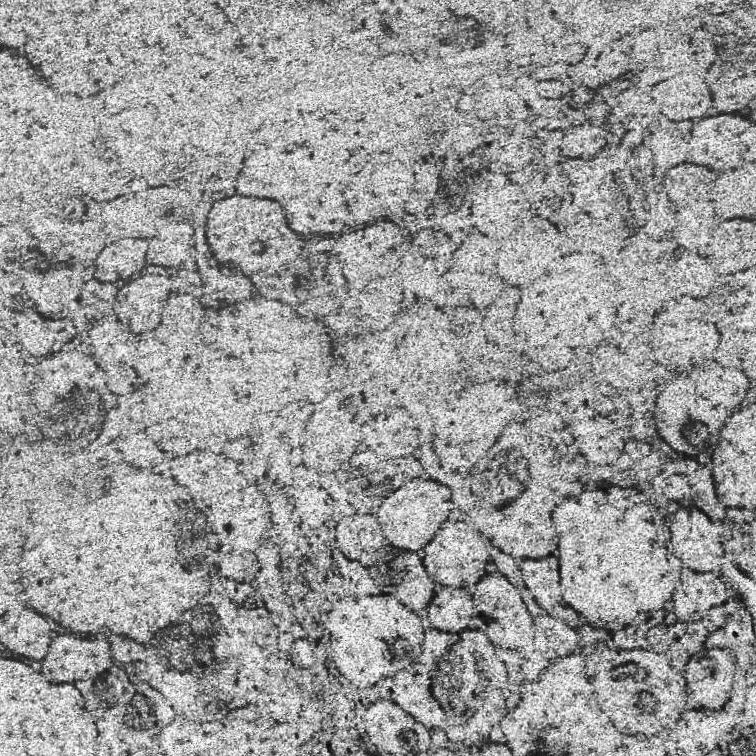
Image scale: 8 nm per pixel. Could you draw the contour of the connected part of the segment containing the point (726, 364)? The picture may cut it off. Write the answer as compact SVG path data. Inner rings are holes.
M727 326L721 330L721 346L715 354L715 362L721 368L739 368L741 366L741 354L745 346L745 334L733 326Z

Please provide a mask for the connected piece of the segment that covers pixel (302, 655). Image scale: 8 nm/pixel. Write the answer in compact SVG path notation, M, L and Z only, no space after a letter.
M297 640L293 648L293 656L299 660L299 664L305 670L311 670L315 666L315 646L309 640Z

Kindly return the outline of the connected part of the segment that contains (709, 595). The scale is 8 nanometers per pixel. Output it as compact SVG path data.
M683 566L673 596L673 610L681 624L707 616L711 606L719 606L723 600L725 588L713 574L695 574Z

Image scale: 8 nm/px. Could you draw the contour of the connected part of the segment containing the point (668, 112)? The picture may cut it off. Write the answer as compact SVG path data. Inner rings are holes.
M687 74L653 84L649 104L669 122L685 122L701 118L711 108L711 94L703 80Z

